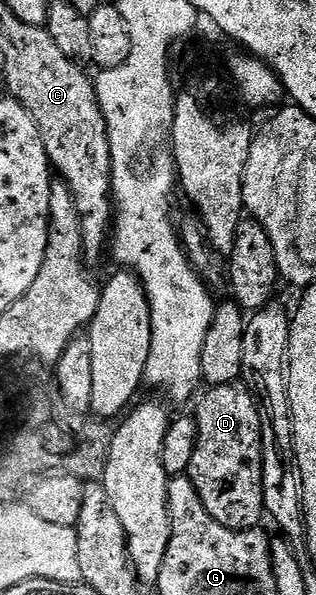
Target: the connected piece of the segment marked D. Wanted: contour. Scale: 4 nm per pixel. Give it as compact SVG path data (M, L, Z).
M241 383L232 385L215 385L201 394L202 402L198 405L196 420L198 438L196 451L192 451L189 477L200 495L200 503L216 523L229 529L257 529L263 524L264 495L262 494L262 428L260 415L252 395Z

